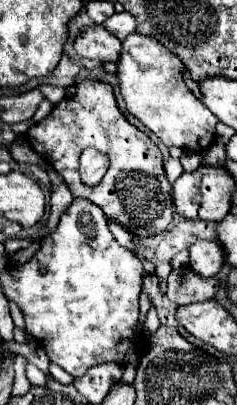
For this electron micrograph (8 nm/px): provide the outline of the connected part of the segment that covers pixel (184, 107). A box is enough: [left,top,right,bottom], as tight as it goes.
[118,32,218,152]

